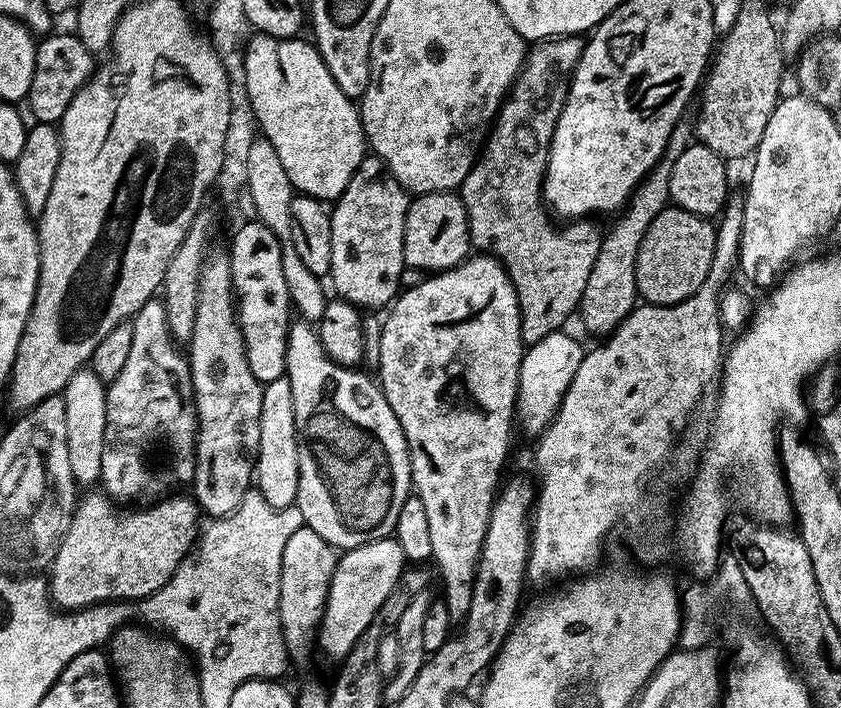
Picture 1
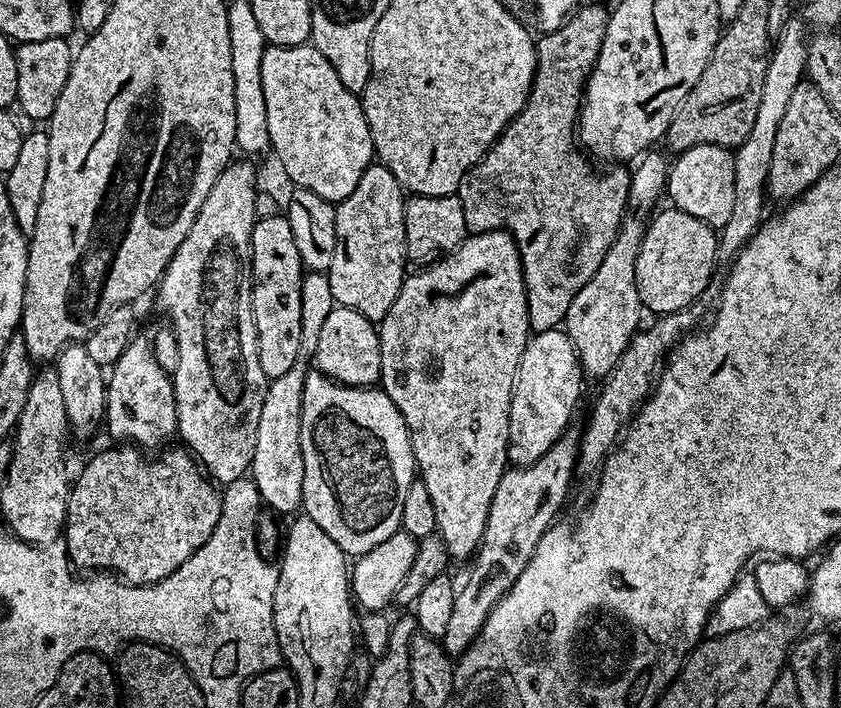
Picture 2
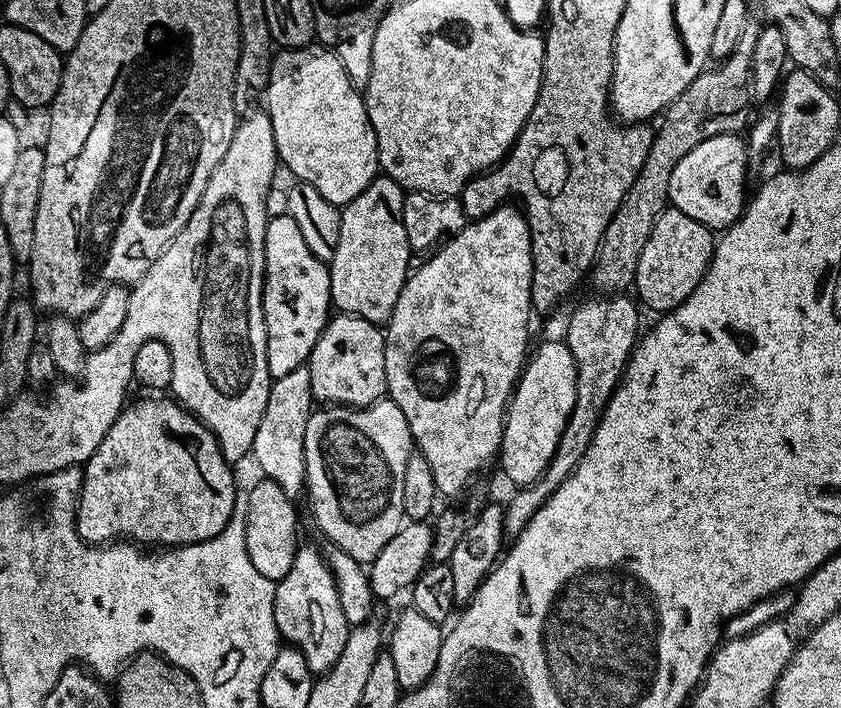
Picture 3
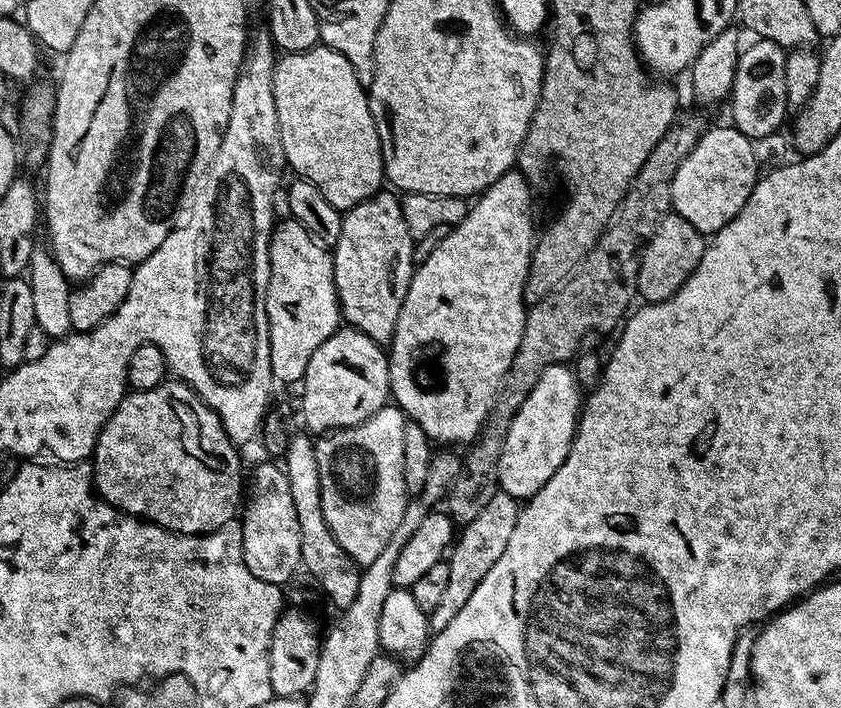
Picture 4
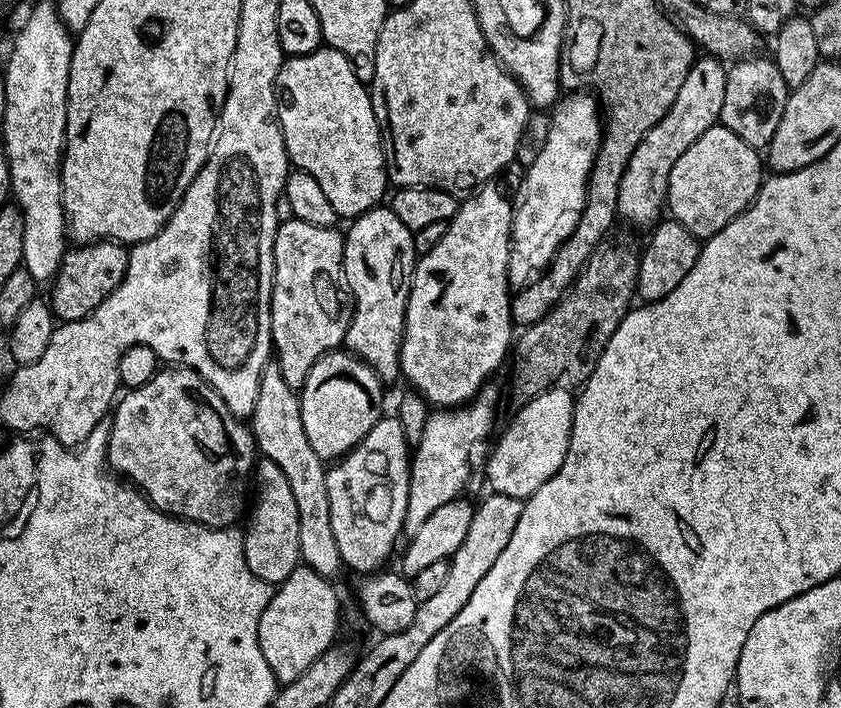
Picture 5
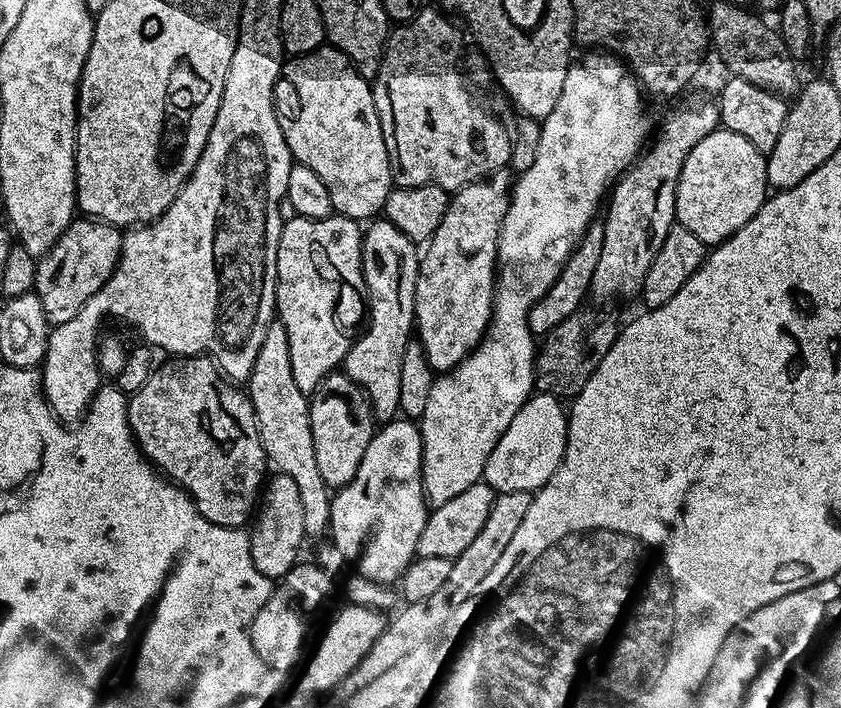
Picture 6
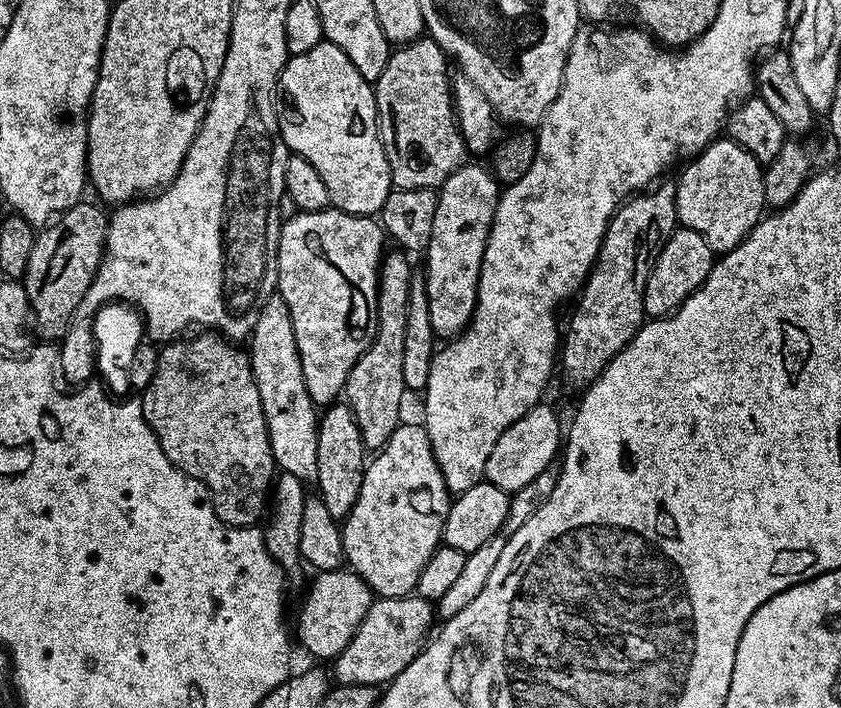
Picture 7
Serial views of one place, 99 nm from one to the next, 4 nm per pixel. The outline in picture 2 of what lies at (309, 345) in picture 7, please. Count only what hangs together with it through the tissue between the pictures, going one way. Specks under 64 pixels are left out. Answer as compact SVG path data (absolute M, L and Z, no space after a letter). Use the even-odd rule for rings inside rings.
M287 215L257 219L252 231L252 309L258 330L258 362L262 362L262 374L266 374L269 381L282 377L297 357L298 344L302 340L302 282L305 275L298 242L294 242L294 230L290 230Z

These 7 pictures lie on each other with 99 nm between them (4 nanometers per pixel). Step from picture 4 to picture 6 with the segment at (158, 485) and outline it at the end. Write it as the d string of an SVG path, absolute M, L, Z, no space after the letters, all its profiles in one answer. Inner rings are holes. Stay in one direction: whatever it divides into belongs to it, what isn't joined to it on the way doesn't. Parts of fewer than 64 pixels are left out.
M177 356L165 360L168 360L165 364L153 367L146 386L128 396L132 436L153 465L192 497L207 520L227 528L244 528L257 511L266 483L266 457L248 393L229 380L211 356Z

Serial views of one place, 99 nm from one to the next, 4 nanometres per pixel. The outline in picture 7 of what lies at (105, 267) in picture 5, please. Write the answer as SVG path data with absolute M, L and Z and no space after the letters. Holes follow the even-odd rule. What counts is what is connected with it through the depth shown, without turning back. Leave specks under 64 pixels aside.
M81 202L67 208L37 235L34 250L30 250L30 262L24 271L22 283L30 298L37 337L45 336L48 340L55 336L56 339L63 337L74 310L78 310L78 302L86 298L86 290L90 290L92 279L100 268L109 217L106 212L104 216L105 209L96 204Z

